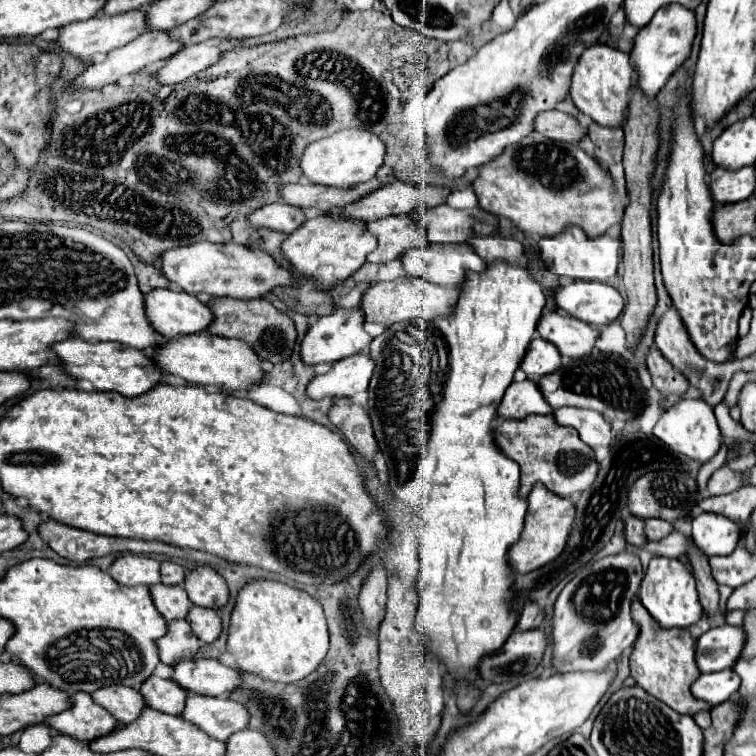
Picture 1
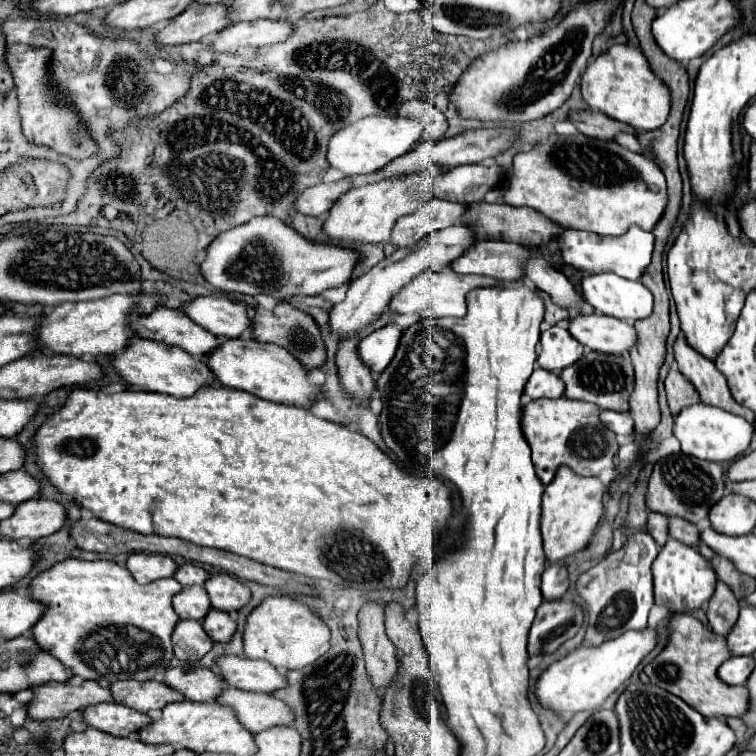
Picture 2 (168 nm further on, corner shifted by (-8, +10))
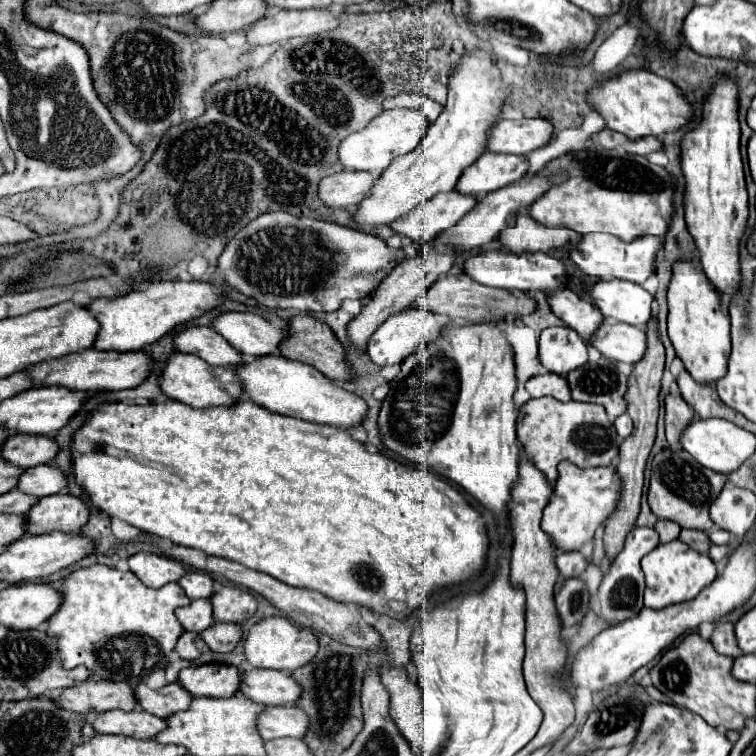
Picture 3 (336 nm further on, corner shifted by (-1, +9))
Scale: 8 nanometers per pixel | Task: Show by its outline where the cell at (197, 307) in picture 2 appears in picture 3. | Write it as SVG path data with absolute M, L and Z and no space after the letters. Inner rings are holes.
M220 313L214 319L214 329L246 357L274 355L288 337L288 329L254 313Z

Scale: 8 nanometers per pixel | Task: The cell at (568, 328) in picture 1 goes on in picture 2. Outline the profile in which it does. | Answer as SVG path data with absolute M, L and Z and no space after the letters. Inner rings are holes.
M577 314L571 318L569 334L583 346L607 352L607 354L623 354L627 352L635 340L635 328L629 322L603 316L603 314Z

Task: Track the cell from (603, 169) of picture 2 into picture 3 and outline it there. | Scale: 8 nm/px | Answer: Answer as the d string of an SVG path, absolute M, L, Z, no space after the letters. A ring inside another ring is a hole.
M590 149L566 153L560 159L550 161L540 173L566 171L568 179L554 185L530 207L532 219L546 227L568 227L578 233L610 233L622 241L632 241L642 235L666 235L674 215L676 183L670 173L650 163L646 157L630 155L622 149ZM646 171L646 179L644 179ZM662 183L662 189L660 189Z

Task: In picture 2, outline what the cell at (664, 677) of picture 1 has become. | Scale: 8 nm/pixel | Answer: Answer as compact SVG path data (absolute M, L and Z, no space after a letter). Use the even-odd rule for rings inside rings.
M675 614L669 620L669 638L665 648L651 664L647 664L643 670L649 676L651 684L657 684L659 688L679 696L689 706L693 706L697 712L705 716L743 716L747 712L749 694L745 686L727 686L717 678L717 668L721 662L729 658L725 638L717 636L703 624L693 618L691 614Z

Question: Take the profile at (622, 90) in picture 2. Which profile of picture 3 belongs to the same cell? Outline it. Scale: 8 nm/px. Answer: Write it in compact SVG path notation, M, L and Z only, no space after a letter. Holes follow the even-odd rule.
M626 71L588 93L590 105L604 117L606 127L628 135L628 139L660 137L666 133L676 133L694 115L692 103L684 97L680 87L672 81L658 77L650 71Z

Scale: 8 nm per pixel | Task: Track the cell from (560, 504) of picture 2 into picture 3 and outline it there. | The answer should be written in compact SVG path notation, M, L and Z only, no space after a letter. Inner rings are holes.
M562 461L558 465L558 471L560 477L554 483L554 495L544 509L542 529L554 539L558 549L572 551L592 541L596 529L602 527L604 521L616 511L622 493L622 483L614 465L580 469L570 461Z

